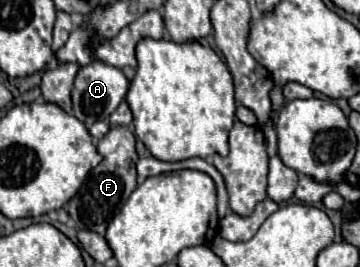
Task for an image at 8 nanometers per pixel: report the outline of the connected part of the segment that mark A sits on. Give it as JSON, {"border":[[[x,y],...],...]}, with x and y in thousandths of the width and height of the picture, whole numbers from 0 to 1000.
{"border":[[[258,221],[247,243],[225,251],[208,288],[208,326],[203,326],[203,431],[231,453],[242,476],[253,476],[264,453],[303,461],[303,431],[325,408],[325,393],[347,371],[358,333],[358,303],[342,281],[336,258],[314,243],[292,243],[286,228]]]}

